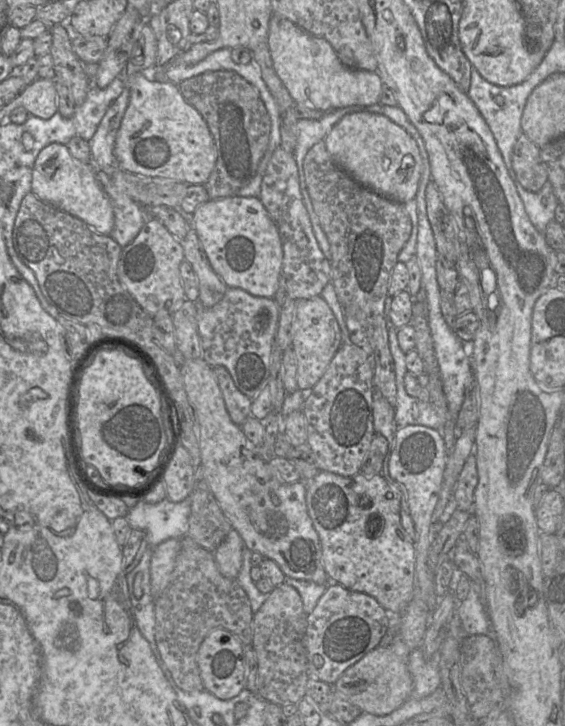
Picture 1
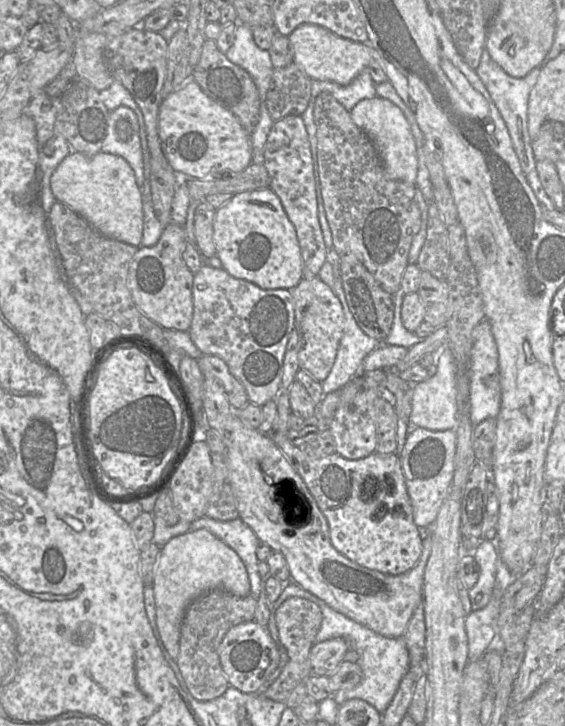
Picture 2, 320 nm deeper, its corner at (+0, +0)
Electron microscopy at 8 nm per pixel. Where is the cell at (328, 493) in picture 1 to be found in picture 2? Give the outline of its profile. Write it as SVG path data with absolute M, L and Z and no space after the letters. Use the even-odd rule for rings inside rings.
M288 439L277 446L302 478L325 516L331 544L339 553L363 567L385 574L400 575L414 568L420 560L423 541L413 519L413 509L398 454L380 455L374 452L360 460L348 460L336 452L325 457L309 456ZM371 479L374 487L367 490L365 483ZM376 489L372 496L371 490ZM369 493L370 498L367 498L365 495L369 496ZM371 498L386 505L387 510L358 508L363 507L365 501L370 501Z

